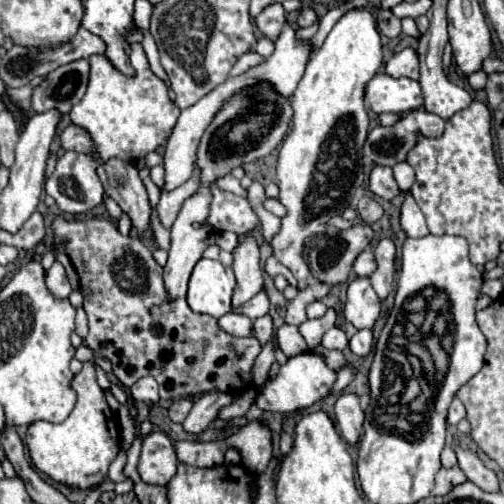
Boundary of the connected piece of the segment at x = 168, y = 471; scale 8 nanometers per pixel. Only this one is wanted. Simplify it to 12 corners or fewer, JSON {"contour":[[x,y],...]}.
{"contour":[[164,432],[142,438],[142,482],[166,486],[176,474],[176,452]]}

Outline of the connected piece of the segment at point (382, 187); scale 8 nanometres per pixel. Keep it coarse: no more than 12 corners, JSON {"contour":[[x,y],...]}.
{"contour":[[376,166],[370,190],[384,200],[408,192],[398,188],[392,168]]}

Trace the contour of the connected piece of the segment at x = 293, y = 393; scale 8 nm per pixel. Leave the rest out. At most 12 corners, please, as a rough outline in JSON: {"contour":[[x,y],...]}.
{"contour":[[320,354],[288,358],[254,404],[296,412],[332,392],[336,372]]}

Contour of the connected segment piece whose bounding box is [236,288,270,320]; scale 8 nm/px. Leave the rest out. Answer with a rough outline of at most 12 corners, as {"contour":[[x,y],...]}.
{"contour":[[262,290],[236,312],[250,320],[268,314],[270,300]]}

